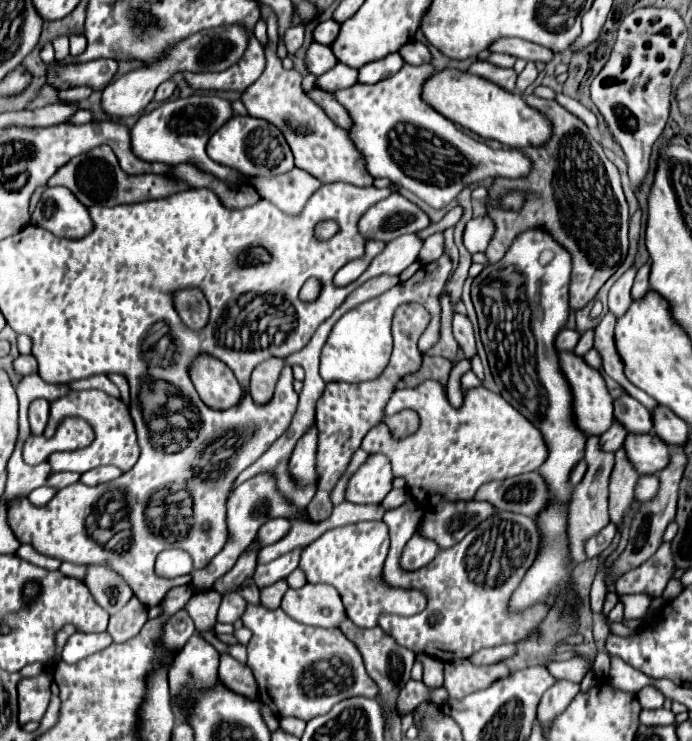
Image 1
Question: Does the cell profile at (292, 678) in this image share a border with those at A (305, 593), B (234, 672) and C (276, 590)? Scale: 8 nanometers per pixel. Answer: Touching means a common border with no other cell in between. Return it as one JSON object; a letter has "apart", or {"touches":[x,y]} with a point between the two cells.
{"A":{"touches":[305,623]},"B":{"touches":[254,678]},"C":{"touches":[268,607]}}

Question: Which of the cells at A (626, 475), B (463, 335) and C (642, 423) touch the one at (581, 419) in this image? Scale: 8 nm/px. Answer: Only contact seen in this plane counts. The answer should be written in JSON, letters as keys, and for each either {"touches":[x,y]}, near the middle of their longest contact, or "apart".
{"A":"apart","B":"apart","C":{"touches":[612,410]}}

